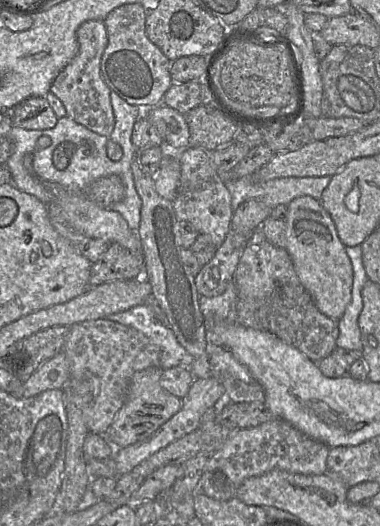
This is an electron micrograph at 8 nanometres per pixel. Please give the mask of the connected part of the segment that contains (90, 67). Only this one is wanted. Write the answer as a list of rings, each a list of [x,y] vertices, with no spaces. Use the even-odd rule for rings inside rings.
[[[88,20],[76,32],[78,52],[53,81],[50,92],[63,103],[67,116],[93,132],[108,136],[112,133],[115,118],[111,105],[111,89],[101,76],[100,63],[108,44],[108,34],[104,21]]]

